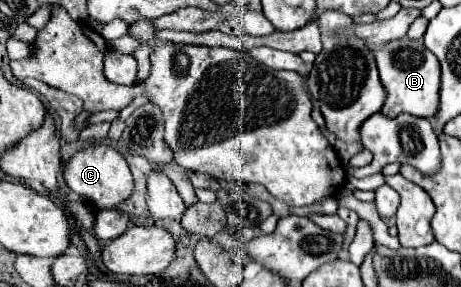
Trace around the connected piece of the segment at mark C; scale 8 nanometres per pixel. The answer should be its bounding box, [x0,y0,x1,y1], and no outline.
[63,142,133,210]

